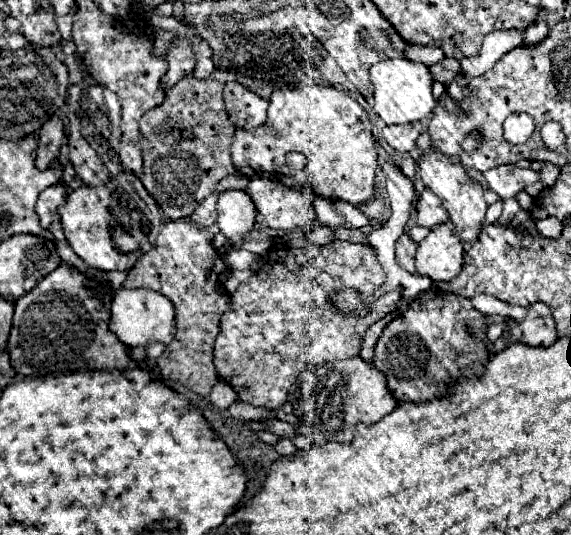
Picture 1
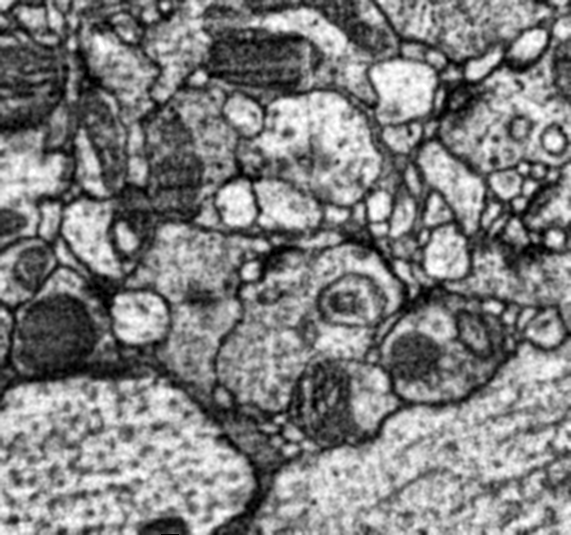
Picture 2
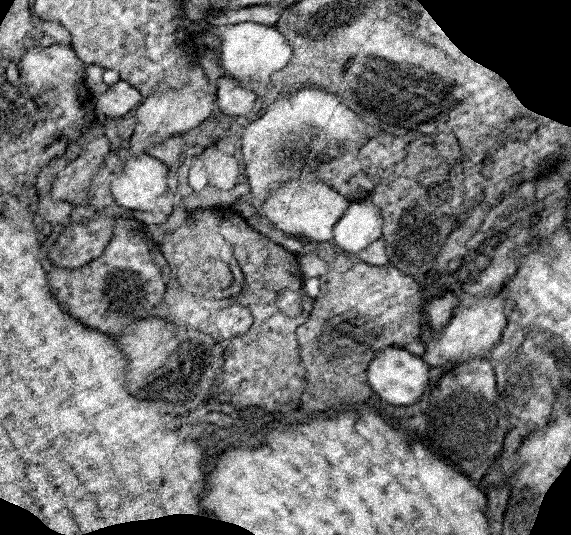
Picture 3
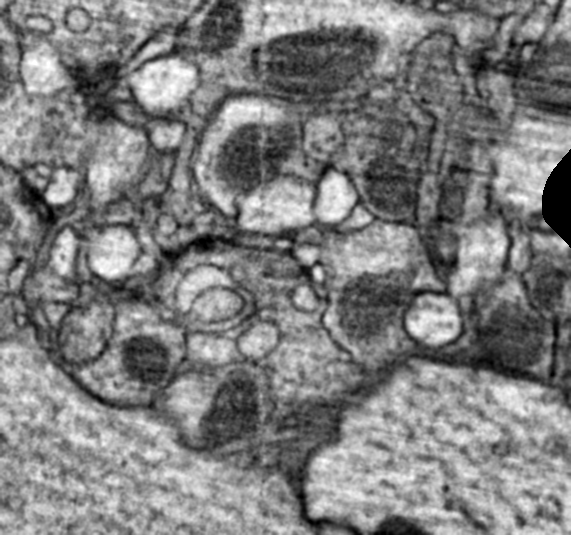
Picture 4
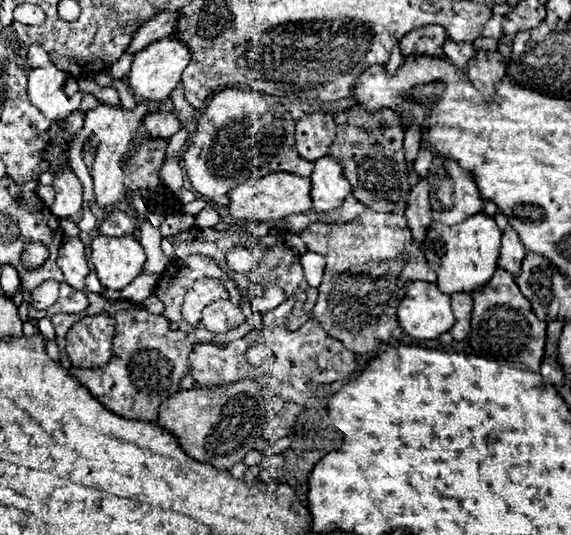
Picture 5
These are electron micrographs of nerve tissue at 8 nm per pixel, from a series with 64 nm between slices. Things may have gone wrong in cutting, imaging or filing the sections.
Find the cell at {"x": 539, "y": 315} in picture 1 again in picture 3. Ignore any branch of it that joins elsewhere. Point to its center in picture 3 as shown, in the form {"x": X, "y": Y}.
{"x": 14, "y": 205}

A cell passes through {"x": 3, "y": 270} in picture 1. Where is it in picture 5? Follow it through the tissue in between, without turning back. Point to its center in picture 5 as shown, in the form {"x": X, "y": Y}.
{"x": 553, "y": 298}

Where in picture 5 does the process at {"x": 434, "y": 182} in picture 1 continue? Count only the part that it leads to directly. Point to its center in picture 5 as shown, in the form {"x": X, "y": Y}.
{"x": 107, "y": 133}

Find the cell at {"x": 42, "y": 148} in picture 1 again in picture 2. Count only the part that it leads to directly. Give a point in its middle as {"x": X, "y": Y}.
{"x": 58, "y": 119}

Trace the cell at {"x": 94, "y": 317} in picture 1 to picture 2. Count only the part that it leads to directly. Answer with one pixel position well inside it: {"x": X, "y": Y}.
{"x": 65, "y": 327}

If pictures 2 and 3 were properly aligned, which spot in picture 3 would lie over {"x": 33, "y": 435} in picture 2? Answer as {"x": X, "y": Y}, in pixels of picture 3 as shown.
{"x": 442, "y": 526}

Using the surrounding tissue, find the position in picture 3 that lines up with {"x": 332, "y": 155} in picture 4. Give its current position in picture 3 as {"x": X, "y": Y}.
{"x": 376, "y": 186}

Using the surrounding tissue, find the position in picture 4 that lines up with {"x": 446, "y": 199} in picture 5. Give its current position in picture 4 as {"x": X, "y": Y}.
{"x": 454, "y": 210}

